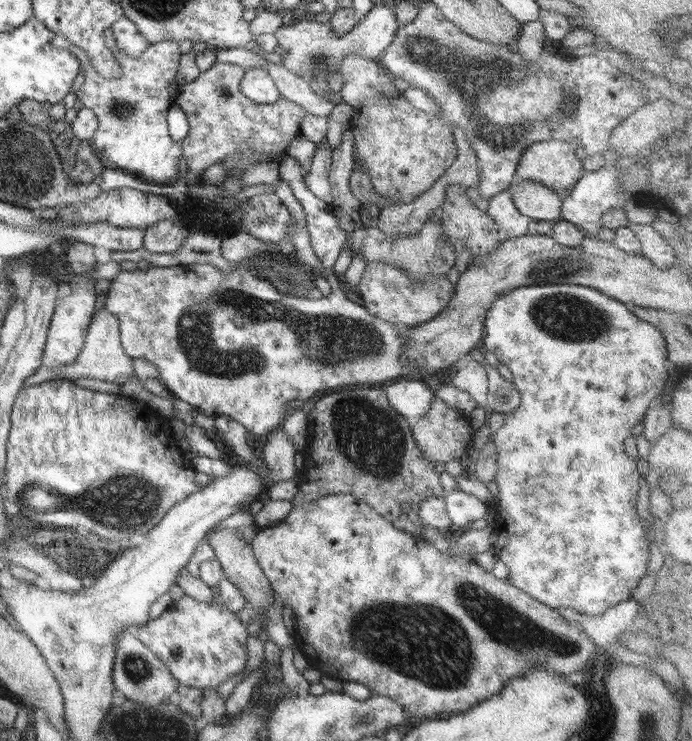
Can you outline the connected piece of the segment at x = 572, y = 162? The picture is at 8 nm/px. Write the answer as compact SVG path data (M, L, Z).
M545 140L529 144L521 152L514 180L530 180L563 192L577 183L582 165L571 143Z

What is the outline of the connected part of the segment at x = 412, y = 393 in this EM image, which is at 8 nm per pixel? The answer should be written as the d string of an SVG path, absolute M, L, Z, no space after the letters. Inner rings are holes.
M402 378L394 384L382 386L392 408L405 416L410 423L422 418L431 407L435 394L418 378Z

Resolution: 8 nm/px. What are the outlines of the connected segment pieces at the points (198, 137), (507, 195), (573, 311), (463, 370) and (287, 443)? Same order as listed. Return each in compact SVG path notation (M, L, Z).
M216 62L208 70L201 72L196 80L179 85L175 103L184 111L184 114L187 114L189 124L188 134L179 141L182 158L186 159L189 164L189 174L185 176L184 180L186 184L203 183L202 174L206 168L221 162L222 159L235 152L257 152L263 155L286 153L290 142L300 135L300 121L307 113L304 108L286 100L283 96L274 104L257 104L246 98L240 90L244 73L245 70L240 66Z
M510 188L487 199L487 213L502 231L504 237L519 237L528 234L528 226L533 219L520 214L514 204Z
M545 284L545 285L524 285L523 287L515 288L508 292L508 294L498 298L492 307L488 310L488 314L485 318L484 337L481 339L481 348L483 351L491 352L492 355L496 355L498 361L502 365L508 367L508 370L512 373L512 384L518 389L521 396L520 406L510 414L505 414L504 424L502 428L496 431L496 434L492 436L492 442L497 449L497 463L499 466L498 472L495 474L493 481L498 485L498 494L496 495L496 504L494 506L494 524L498 528L496 531L496 544L494 551L499 556L499 559L505 562L509 568L508 578L510 578L512 586L526 592L532 598L539 600L542 604L549 606L550 608L572 608L580 614L588 614L590 616L600 616L604 614L608 608L624 602L624 600L632 599L632 588L636 588L638 580L642 578L647 572L648 564L648 539L644 538L644 523L636 512L636 501L638 500L638 490L640 488L640 475L636 468L639 460L633 459L624 453L624 441L632 434L631 430L644 418L645 412L662 394L665 388L670 384L674 376L674 370L669 365L667 359L667 343L664 336L658 328L652 326L648 322L640 320L640 317L634 316L630 310L618 300L614 300L611 297L604 295L595 288L590 288L584 285L577 284Z
M465 359L454 374L452 384L472 395L478 407L487 407L489 379L483 363Z
M280 427L275 432L268 434L267 442L263 446L263 461L270 473L263 482L264 486L274 486L284 480L290 480L297 474L295 456L300 452Z

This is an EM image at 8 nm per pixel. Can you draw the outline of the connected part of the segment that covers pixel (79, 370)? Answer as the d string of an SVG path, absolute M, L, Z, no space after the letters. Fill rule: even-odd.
M105 308L98 310L91 319L88 334L86 334L86 340L80 354L78 354L78 358L72 364L60 366L60 368L46 368L46 366L42 365L36 370L36 374L25 380L22 388L31 387L46 381L59 380L60 378L69 381L77 378L94 378L119 385L128 382L130 376L135 373L132 368L132 358L129 358L123 349L118 325L120 325L120 322L118 322L118 318L114 314L110 314Z

